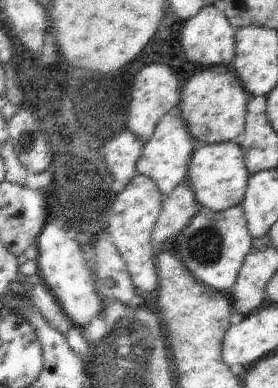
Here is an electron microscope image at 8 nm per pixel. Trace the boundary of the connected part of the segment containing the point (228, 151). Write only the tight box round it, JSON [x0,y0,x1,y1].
[187,141,251,213]

